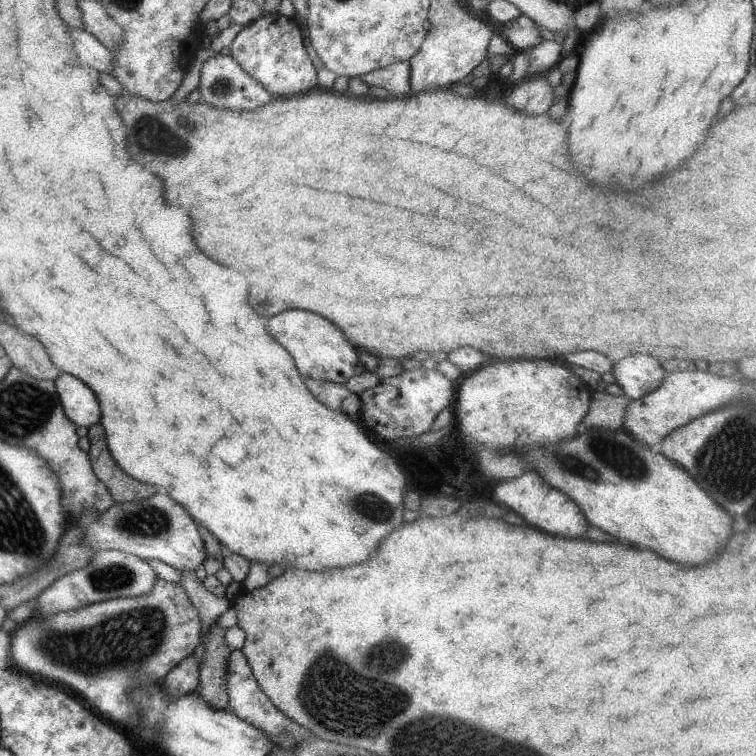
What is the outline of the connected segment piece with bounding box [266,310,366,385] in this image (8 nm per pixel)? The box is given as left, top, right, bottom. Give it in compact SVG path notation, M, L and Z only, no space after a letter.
M286 310L268 318L268 330L282 344L303 378L321 379L345 385L346 380L366 370L359 360L359 351L349 344L344 334L321 315L306 310Z

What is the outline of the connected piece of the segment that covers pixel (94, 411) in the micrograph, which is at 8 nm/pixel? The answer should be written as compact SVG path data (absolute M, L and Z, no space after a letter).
M61 373L55 381L55 388L66 417L74 425L90 428L100 422L100 408L88 386L84 386L73 375Z

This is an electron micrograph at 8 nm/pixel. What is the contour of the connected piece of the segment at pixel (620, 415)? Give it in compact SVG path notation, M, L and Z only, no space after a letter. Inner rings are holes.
M593 391L588 415L582 421L583 428L596 427L618 431L623 429L625 415L631 400L625 395L613 396Z

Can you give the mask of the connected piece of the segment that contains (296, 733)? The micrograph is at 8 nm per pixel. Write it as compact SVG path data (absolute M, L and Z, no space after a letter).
M234 649L228 657L228 668L226 677L226 686L228 686L228 698L230 711L238 718L250 722L252 726L259 728L264 734L272 739L277 739L280 734L292 734L297 742L302 742L310 736L311 730L296 724L288 716L284 716L279 708L266 696L266 693L260 688L252 668L241 649Z

